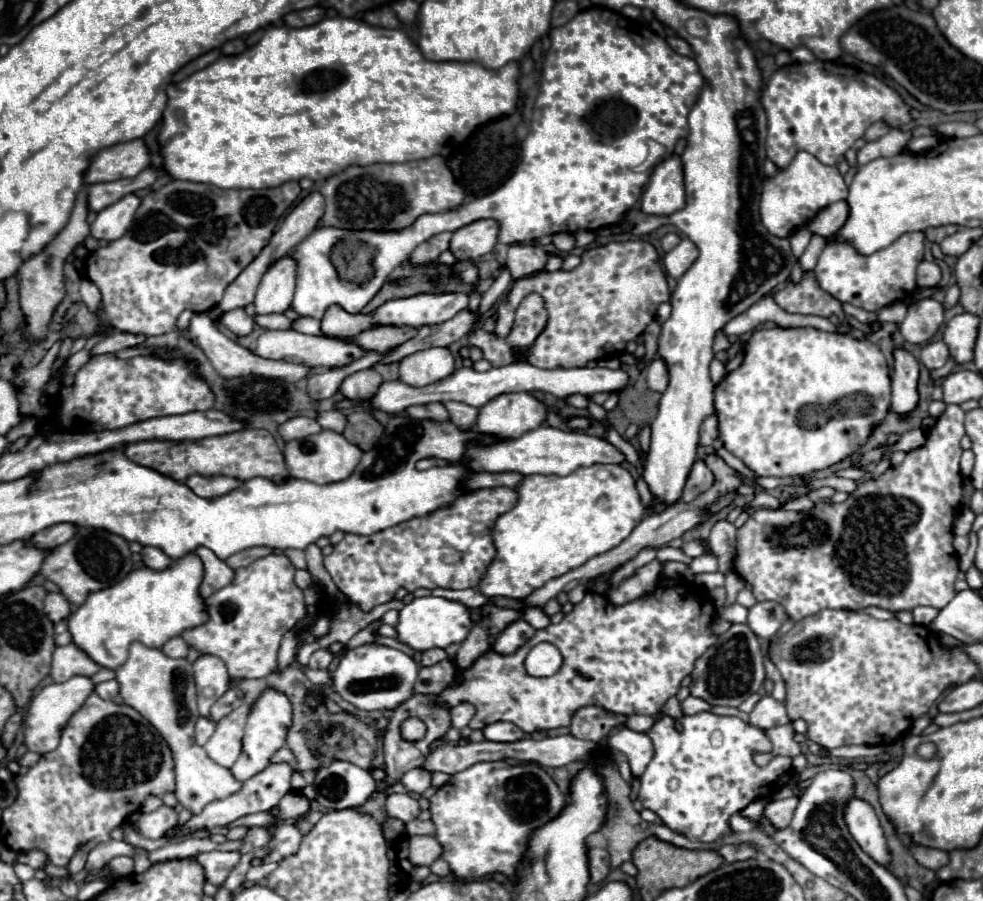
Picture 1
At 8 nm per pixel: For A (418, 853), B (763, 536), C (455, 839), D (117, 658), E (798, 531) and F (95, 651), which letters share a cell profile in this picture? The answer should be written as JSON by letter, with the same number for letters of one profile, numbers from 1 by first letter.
{"A":1,"B":2,"C":3,"D":4,"E":2,"F":4}

